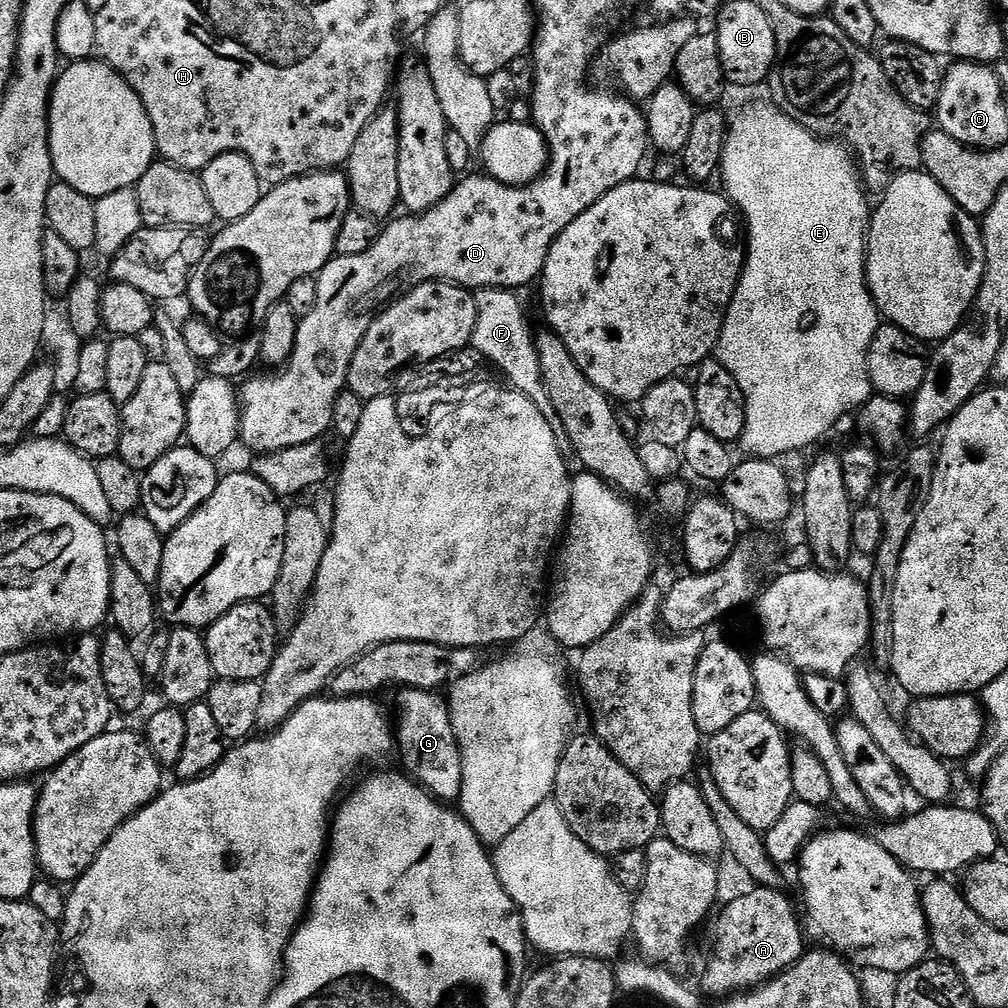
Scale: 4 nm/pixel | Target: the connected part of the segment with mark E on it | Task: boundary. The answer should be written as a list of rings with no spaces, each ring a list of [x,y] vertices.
[[[765,102],[760,104],[757,108],[748,108],[741,114],[737,120],[731,121],[728,130],[728,141],[724,144],[724,162],[722,165],[722,180],[724,176],[724,185],[722,185],[723,191],[726,193],[729,200],[732,201],[737,213],[742,217],[743,223],[746,225],[746,232],[748,228],[748,240],[746,236],[746,255],[744,258],[744,269],[740,275],[740,281],[736,287],[736,293],[734,298],[730,302],[728,307],[728,313],[724,319],[724,325],[722,326],[722,334],[720,340],[716,344],[716,351],[714,353],[715,359],[720,361],[722,366],[726,366],[726,370],[730,370],[730,374],[734,374],[734,378],[738,382],[738,386],[742,390],[744,395],[744,401],[746,402],[746,426],[744,427],[744,435],[742,437],[742,445],[749,457],[759,458],[762,460],[771,460],[773,458],[781,458],[780,456],[788,456],[791,452],[800,452],[803,448],[808,448],[811,444],[816,444],[836,423],[839,422],[843,416],[848,416],[855,413],[857,410],[864,407],[874,395],[874,389],[870,378],[868,377],[868,351],[870,350],[870,342],[874,338],[874,334],[880,329],[882,323],[882,317],[880,311],[876,308],[875,302],[872,300],[872,295],[868,289],[868,275],[866,274],[866,262],[868,261],[868,221],[870,219],[870,204],[868,208],[868,200],[864,197],[864,188],[860,185],[860,172],[857,161],[854,159],[853,153],[849,151],[847,147],[838,146],[837,141],[832,138],[821,138],[815,136],[813,132],[808,132],[798,122],[794,122],[786,113],[780,111],[779,108],[773,106],[771,103]]]

